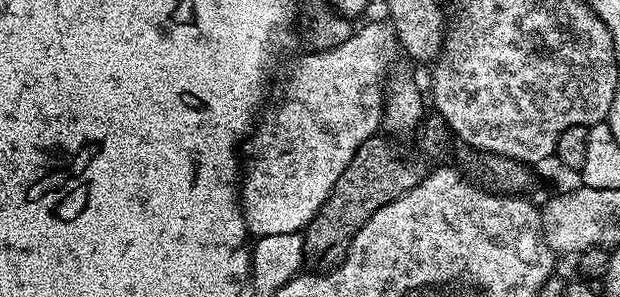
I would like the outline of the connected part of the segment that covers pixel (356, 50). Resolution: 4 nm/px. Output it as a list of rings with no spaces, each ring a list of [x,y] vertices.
[[[372,21],[361,29],[359,26],[342,44],[323,50],[316,55],[320,57],[306,58],[289,75],[284,98],[259,118],[250,137],[252,158],[246,161],[240,185],[240,207],[253,238],[290,235],[307,229],[330,191],[334,191],[334,183],[338,183],[350,159],[354,159],[358,147],[381,132],[388,64],[392,61],[392,45],[397,40],[393,26],[384,21]]]

